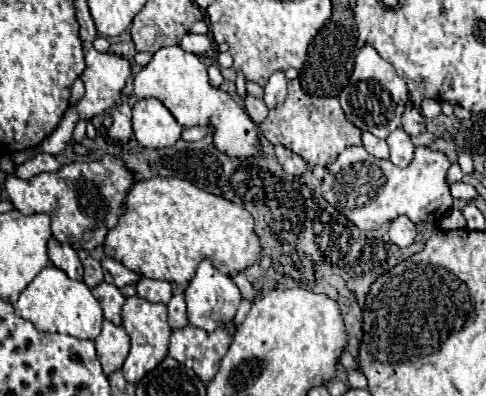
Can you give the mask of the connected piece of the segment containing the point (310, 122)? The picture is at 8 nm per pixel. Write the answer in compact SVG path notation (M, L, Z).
M299 80L289 82L289 94L285 102L269 110L267 118L259 124L259 130L271 144L283 144L299 154L309 166L327 166L337 160L339 152L349 146L361 146L361 130L345 118L337 98L313 98L303 92Z

